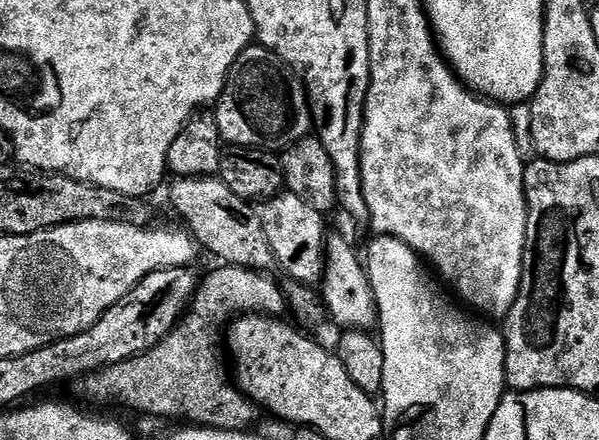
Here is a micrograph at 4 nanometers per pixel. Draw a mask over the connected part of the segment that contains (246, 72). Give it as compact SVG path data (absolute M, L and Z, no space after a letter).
M246 47L231 67L219 102L213 107L220 140L232 143L235 149L252 147L255 151L282 153L300 139L308 138L313 131L313 120L307 92L302 82L290 74L294 75L280 66L266 47Z

